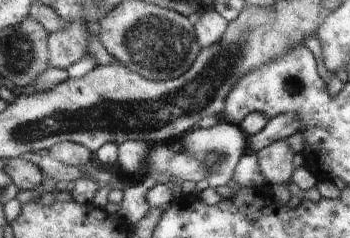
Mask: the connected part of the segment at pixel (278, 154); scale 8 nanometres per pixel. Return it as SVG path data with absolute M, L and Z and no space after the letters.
M288 138L275 141L257 152L259 168L266 185L286 184L291 178L292 172L295 170L292 166L292 158L296 153L288 143Z

